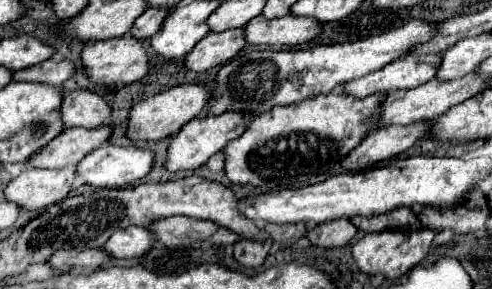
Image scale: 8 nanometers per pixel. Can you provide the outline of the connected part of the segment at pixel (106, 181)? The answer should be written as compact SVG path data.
M102 145L78 163L76 171L92 187L122 187L144 179L154 165L154 151L142 147Z

